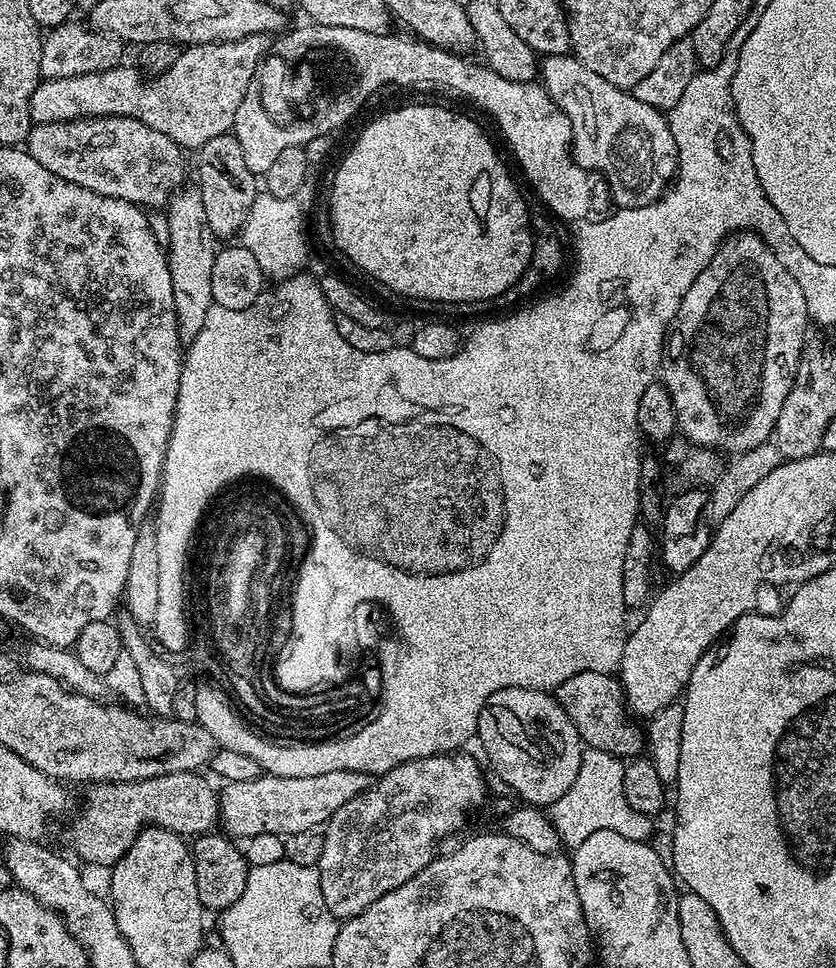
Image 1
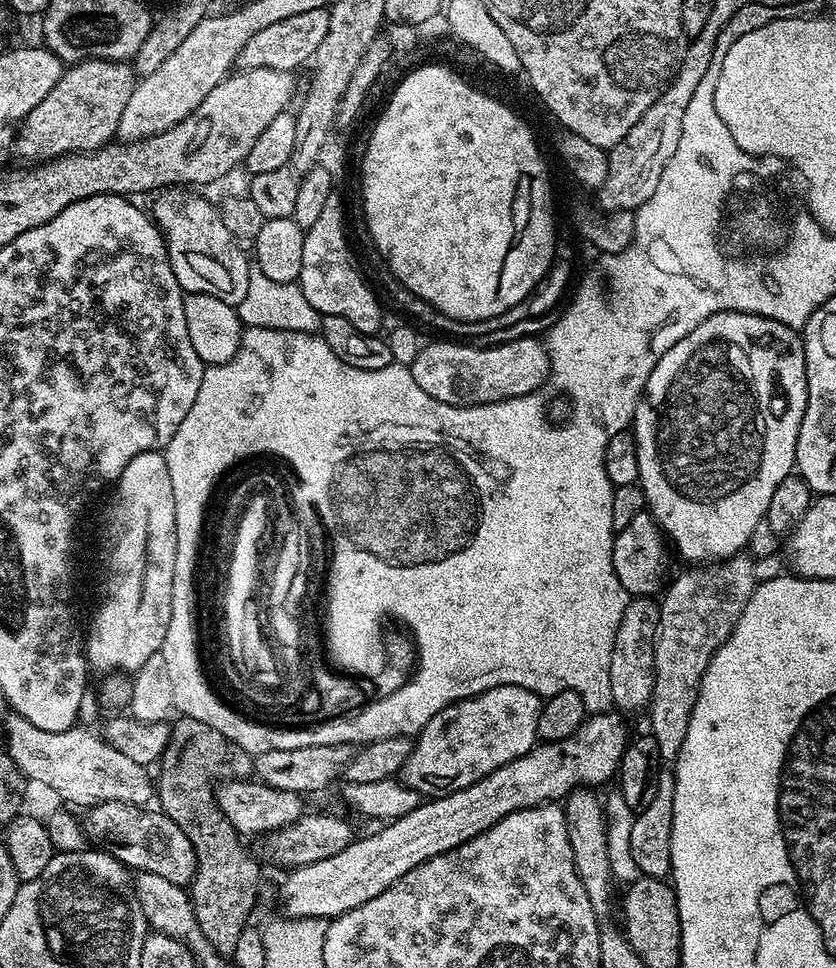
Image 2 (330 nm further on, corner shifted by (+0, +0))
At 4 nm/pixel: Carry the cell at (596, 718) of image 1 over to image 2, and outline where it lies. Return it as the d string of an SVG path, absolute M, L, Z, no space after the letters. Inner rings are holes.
M501 683L493 688L484 689L484 692L477 696L466 696L453 704L445 704L442 710L434 714L434 718L426 722L424 728L419 729L410 758L406 758L404 763L402 783L420 792L421 797L435 798L462 790L486 778L486 774L506 766L506 762L514 762L514 758L526 754L538 743L536 731L541 703L542 697L538 694L522 686Z

